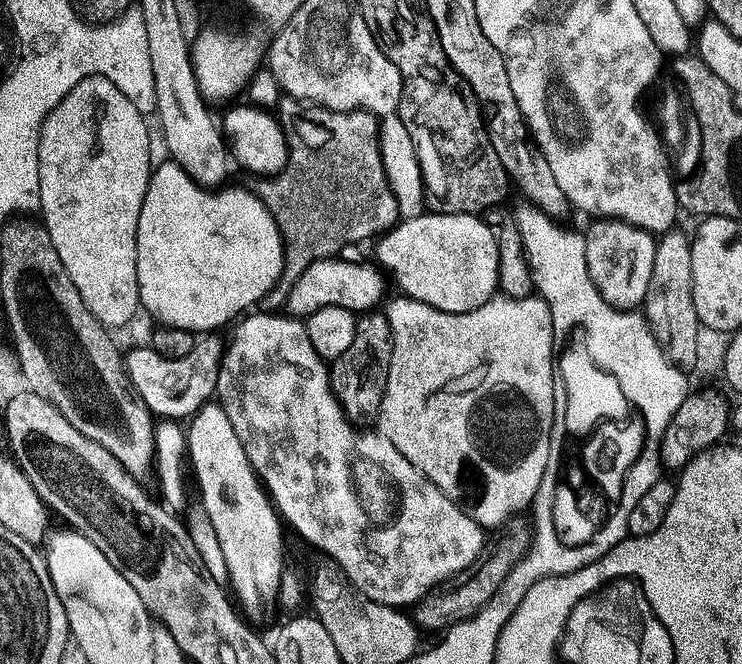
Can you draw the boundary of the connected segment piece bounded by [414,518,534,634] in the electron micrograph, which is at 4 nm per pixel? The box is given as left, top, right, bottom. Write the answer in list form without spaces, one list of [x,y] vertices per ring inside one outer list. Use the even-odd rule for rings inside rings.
[[[516,518],[507,525],[505,534],[501,540],[491,541],[490,546],[485,547],[477,558],[462,574],[458,574],[452,580],[447,580],[445,584],[435,588],[428,593],[428,597],[421,600],[414,608],[414,619],[416,627],[421,633],[437,632],[443,634],[449,632],[454,626],[474,618],[495,596],[500,595],[502,586],[506,586],[506,578],[514,574],[514,566],[526,558],[526,554],[532,549],[532,534],[534,528],[531,523],[527,524],[524,518]]]

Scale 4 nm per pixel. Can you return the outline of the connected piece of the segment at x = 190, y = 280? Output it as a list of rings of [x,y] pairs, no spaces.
[[[166,162],[152,173],[142,218],[138,222],[141,305],[169,304],[172,308],[180,308],[179,327],[195,334],[208,334],[220,330],[216,328],[223,324],[231,325],[249,311],[247,308],[251,304],[267,301],[284,273],[284,239],[270,210],[266,210],[255,191],[230,187],[213,194],[192,181],[179,165]]]

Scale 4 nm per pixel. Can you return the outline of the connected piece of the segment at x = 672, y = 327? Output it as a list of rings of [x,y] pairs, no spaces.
[[[680,231],[665,233],[657,243],[653,277],[642,310],[668,360],[677,367],[692,370],[696,364],[697,335],[701,322],[694,304],[692,240]]]

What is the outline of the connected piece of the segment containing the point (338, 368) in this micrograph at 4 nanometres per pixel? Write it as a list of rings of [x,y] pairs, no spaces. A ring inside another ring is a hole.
[[[378,312],[363,315],[356,324],[353,345],[331,365],[332,391],[337,394],[337,400],[353,423],[363,424],[366,420],[375,421],[379,417],[389,384],[393,335],[394,329],[385,315]]]

